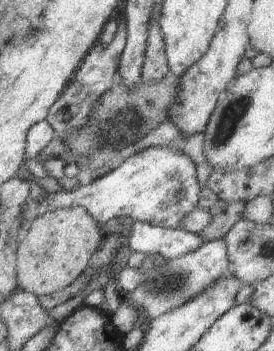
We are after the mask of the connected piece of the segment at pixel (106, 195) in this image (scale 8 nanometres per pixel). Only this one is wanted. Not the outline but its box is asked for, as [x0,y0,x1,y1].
[19,145,201,230]

